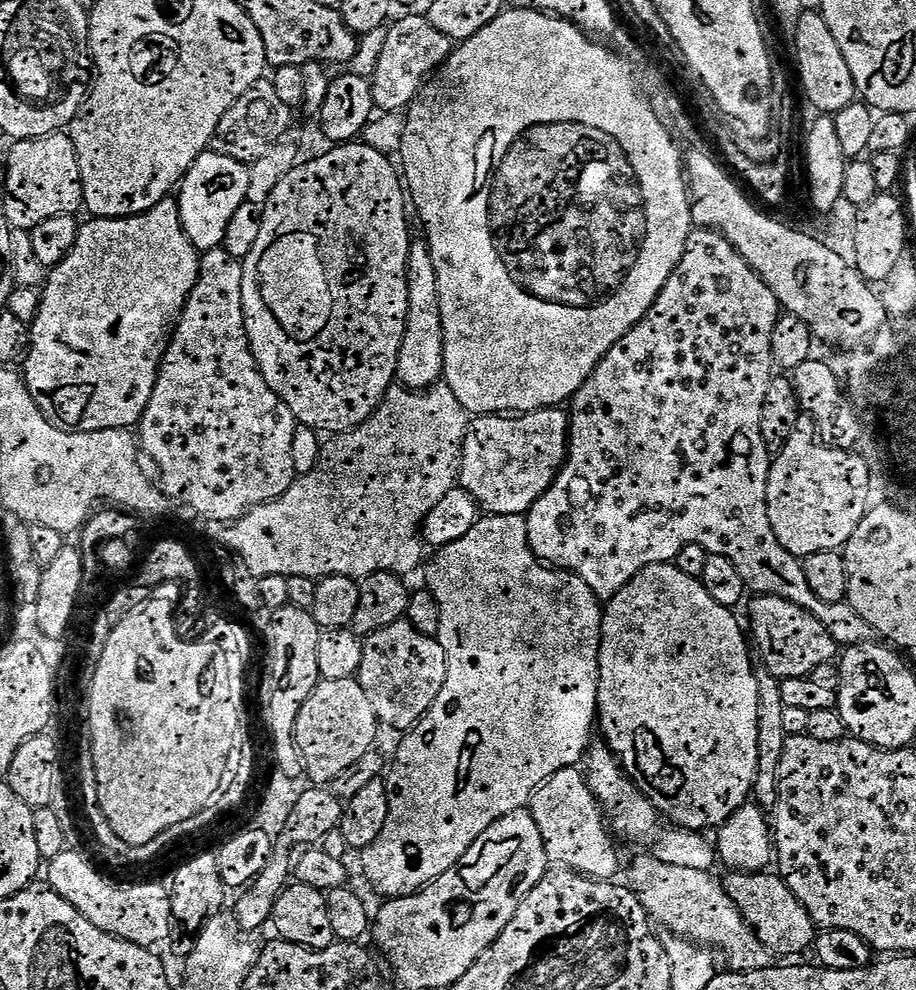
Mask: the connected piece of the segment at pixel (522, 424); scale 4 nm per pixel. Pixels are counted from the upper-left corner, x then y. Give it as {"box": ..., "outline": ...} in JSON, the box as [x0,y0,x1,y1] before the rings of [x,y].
{"box":[460,407,570,517],"outline":[[[563,407],[539,408],[536,412],[526,412],[523,414],[480,414],[475,417],[468,425],[468,437],[464,440],[464,465],[461,468],[460,479],[463,487],[471,492],[472,496],[481,509],[497,516],[519,517],[527,513],[537,498],[547,490],[556,480],[561,468],[564,467],[564,461],[568,455],[568,446],[570,443],[570,416]]]}

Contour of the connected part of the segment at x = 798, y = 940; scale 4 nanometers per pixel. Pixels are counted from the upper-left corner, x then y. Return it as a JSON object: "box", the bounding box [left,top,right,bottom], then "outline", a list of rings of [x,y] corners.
{"box":[726,870,818,958],"outline":[[[735,870],[727,873],[726,885],[730,898],[737,903],[738,910],[741,911],[745,918],[746,923],[752,928],[756,936],[764,944],[764,947],[768,950],[773,957],[776,956],[792,956],[788,958],[796,958],[799,952],[804,952],[813,947],[818,935],[818,927],[812,921],[812,916],[806,910],[806,906],[802,901],[796,897],[790,890],[790,886],[779,875],[773,874],[768,876],[767,871],[763,872],[738,872]]]}

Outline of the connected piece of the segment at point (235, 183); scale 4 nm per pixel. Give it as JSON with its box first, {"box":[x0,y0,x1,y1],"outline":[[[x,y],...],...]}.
{"box":[178,150,252,253],"outline":[[[209,150],[192,163],[188,173],[180,181],[178,203],[184,233],[201,253],[221,247],[225,243],[228,227],[252,188],[252,172],[248,168],[251,167],[245,161],[228,156],[225,152]]]}

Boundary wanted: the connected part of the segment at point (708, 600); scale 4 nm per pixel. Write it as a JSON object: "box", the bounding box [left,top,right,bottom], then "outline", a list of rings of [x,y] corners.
{"box":[598,563,762,833],"outline":[[[679,563],[651,564],[641,570],[622,590],[607,601],[602,622],[600,685],[598,686],[598,728],[604,731],[603,739],[618,757],[628,777],[637,788],[652,801],[657,813],[668,816],[682,828],[703,833],[708,828],[719,829],[739,808],[745,807],[753,795],[756,775],[759,770],[759,704],[762,680],[756,677],[752,656],[748,653],[748,640],[740,620],[731,612],[723,599],[711,596],[710,590],[699,575],[691,576],[679,568]]]}

